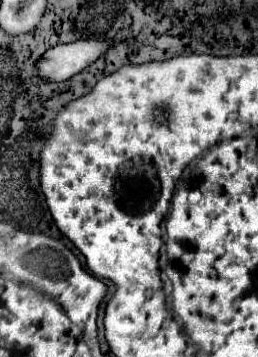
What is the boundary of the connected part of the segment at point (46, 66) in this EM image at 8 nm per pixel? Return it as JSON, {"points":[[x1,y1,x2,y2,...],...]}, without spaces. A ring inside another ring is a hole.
{"points":[[81,39,65,45,57,45,45,51,37,71,45,81,67,81,79,71,87,69,93,61,105,55,113,47,111,41,101,39]]}

